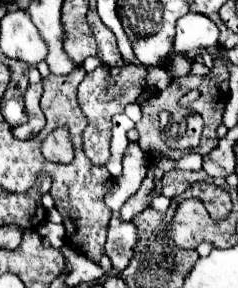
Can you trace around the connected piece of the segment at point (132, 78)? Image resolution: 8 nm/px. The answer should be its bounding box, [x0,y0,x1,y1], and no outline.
[79,64,145,166]

